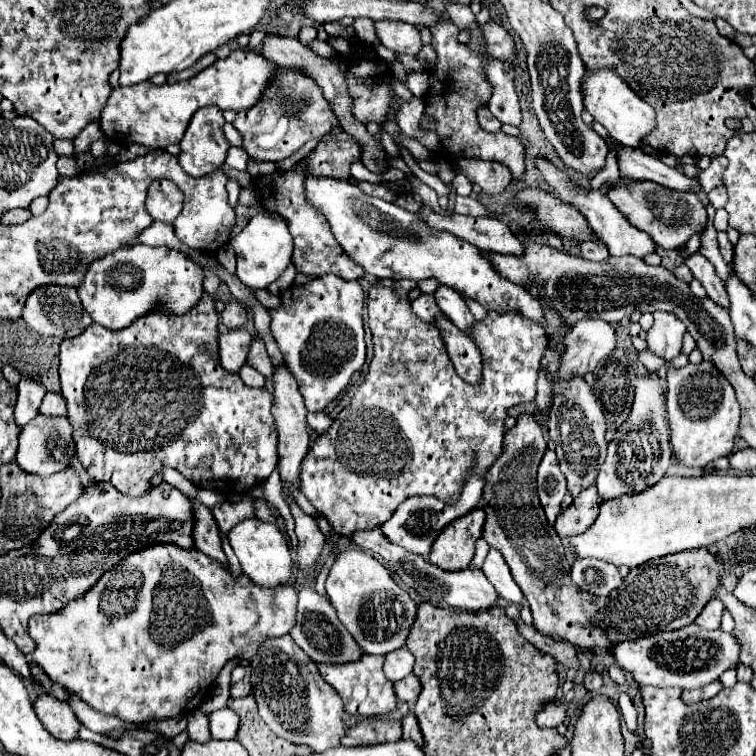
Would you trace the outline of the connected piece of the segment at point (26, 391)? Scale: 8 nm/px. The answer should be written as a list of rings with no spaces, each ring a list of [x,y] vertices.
[[[21,375],[19,397],[17,397],[17,405],[15,405],[15,421],[19,427],[27,425],[39,413],[45,393],[47,393],[47,389],[41,381]]]

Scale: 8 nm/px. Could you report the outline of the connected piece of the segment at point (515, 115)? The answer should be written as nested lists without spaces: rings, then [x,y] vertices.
[[[491,57],[485,61],[483,73],[493,89],[487,109],[501,123],[519,127],[521,125],[521,107],[519,107],[519,99],[517,99],[517,93],[513,87],[513,65]]]

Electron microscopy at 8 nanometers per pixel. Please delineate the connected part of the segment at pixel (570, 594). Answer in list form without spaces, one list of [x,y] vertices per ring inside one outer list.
[[[531,413],[519,415],[517,423],[505,433],[501,455],[485,475],[485,487],[481,499],[481,509],[487,515],[483,527],[483,539],[491,547],[499,549],[501,555],[505,557],[515,583],[521,587],[531,607],[535,629],[543,635],[559,635],[563,641],[569,641],[575,647],[607,649],[611,643],[619,643],[623,639],[633,639],[639,635],[655,635],[659,631],[681,629],[685,625],[691,625],[697,619],[699,611],[703,611],[705,603],[715,597],[715,589],[721,585],[723,577],[723,561],[709,549],[665,555],[663,559],[653,559],[651,563],[643,563],[643,567],[635,567],[635,571],[629,571],[619,591],[613,591],[607,599],[599,599],[595,595],[591,597],[591,593],[575,587],[575,583],[571,581],[571,565],[567,561],[565,547],[557,531],[547,523],[543,507],[537,497],[535,477],[545,451],[547,451],[547,439],[543,437],[541,423]]]

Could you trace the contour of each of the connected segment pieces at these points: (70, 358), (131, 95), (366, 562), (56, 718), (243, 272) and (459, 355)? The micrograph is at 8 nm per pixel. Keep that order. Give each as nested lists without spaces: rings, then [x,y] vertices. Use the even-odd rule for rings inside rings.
[[[203,293],[201,301],[189,309],[183,315],[169,315],[165,311],[151,311],[137,321],[133,321],[129,327],[111,331],[103,329],[103,325],[91,323],[79,337],[61,341],[61,365],[59,365],[59,377],[61,377],[61,391],[67,399],[67,417],[71,419],[71,425],[75,427],[75,441],[77,441],[77,457],[81,465],[87,469],[93,481],[107,481],[115,489],[119,489],[125,495],[137,497],[149,489],[149,479],[161,471],[161,467],[173,467],[181,475],[185,475],[191,483],[199,485],[201,489],[213,489],[219,493],[243,493],[247,489],[253,489],[257,483],[263,483],[271,471],[277,467],[277,425],[271,415],[271,403],[273,395],[265,389],[253,389],[247,387],[237,373],[223,371],[219,367],[219,355],[217,355],[217,323],[219,315],[213,305],[213,297],[209,293]]]
[[[235,49],[231,57],[219,59],[187,81],[165,85],[143,81],[131,87],[117,87],[115,91],[111,91],[111,97],[101,111],[101,131],[109,141],[121,147],[137,143],[145,145],[147,149],[165,149],[167,145],[181,141],[189,119],[201,107],[217,105],[221,111],[245,111],[255,105],[259,101],[259,95],[267,87],[273,69],[275,63],[263,59],[259,53],[249,49]]]
[[[361,549],[341,551],[327,577],[327,595],[341,623],[355,637],[359,647],[371,655],[387,655],[403,647],[415,621],[417,605],[371,553]]]
[[[41,695],[35,701],[35,711],[43,727],[61,741],[75,741],[79,739],[79,719],[71,711],[67,701],[59,701],[51,695]]]
[[[261,211],[251,221],[247,227],[231,241],[235,255],[237,255],[237,277],[241,279],[243,285],[249,289],[265,289],[269,283],[273,283],[291,263],[291,253],[293,253],[293,237],[289,235],[287,223],[283,217],[275,213]]]
[[[439,315],[435,319],[435,327],[441,331],[449,359],[451,359],[457,375],[465,383],[479,385],[483,363],[481,363],[481,353],[479,353],[477,345],[471,339],[467,339],[461,331],[457,331],[457,327],[445,315]]]

